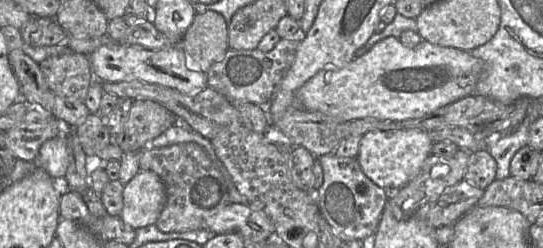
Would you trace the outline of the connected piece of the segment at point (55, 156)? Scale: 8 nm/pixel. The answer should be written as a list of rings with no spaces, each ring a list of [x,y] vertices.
[[[60,134],[45,141],[33,162],[37,167],[44,169],[52,178],[63,177],[68,168],[68,151],[65,136]]]

